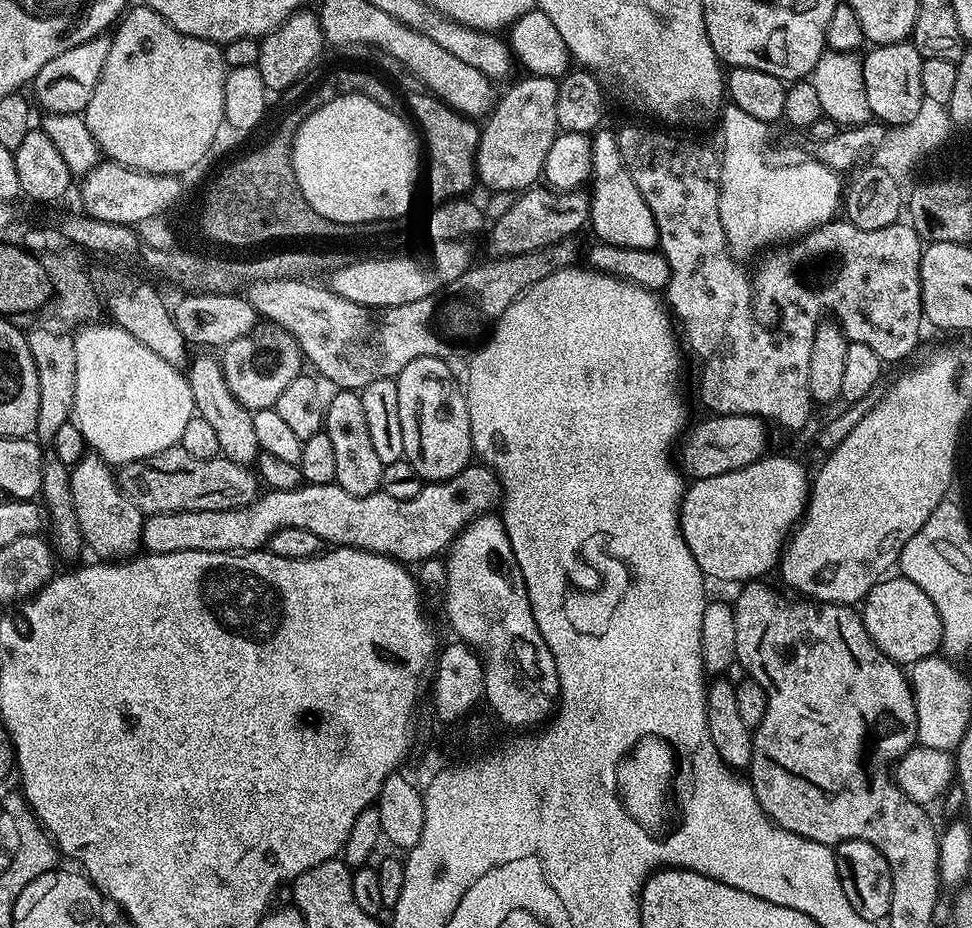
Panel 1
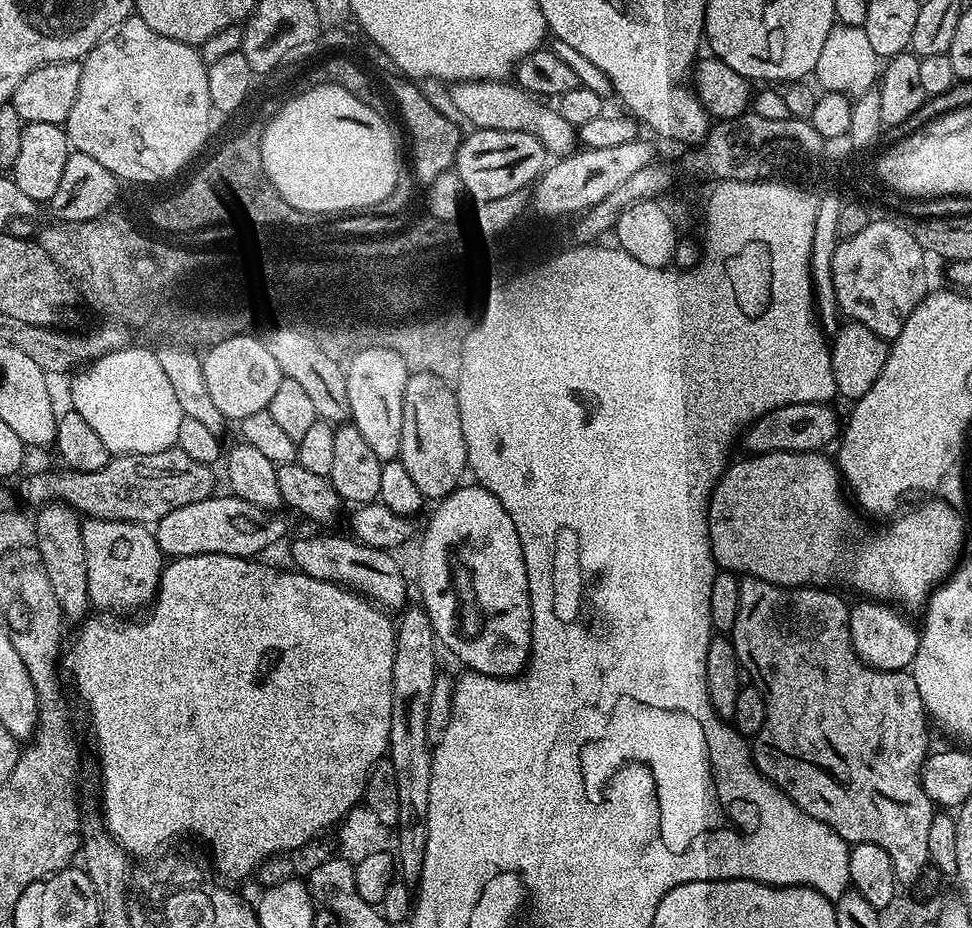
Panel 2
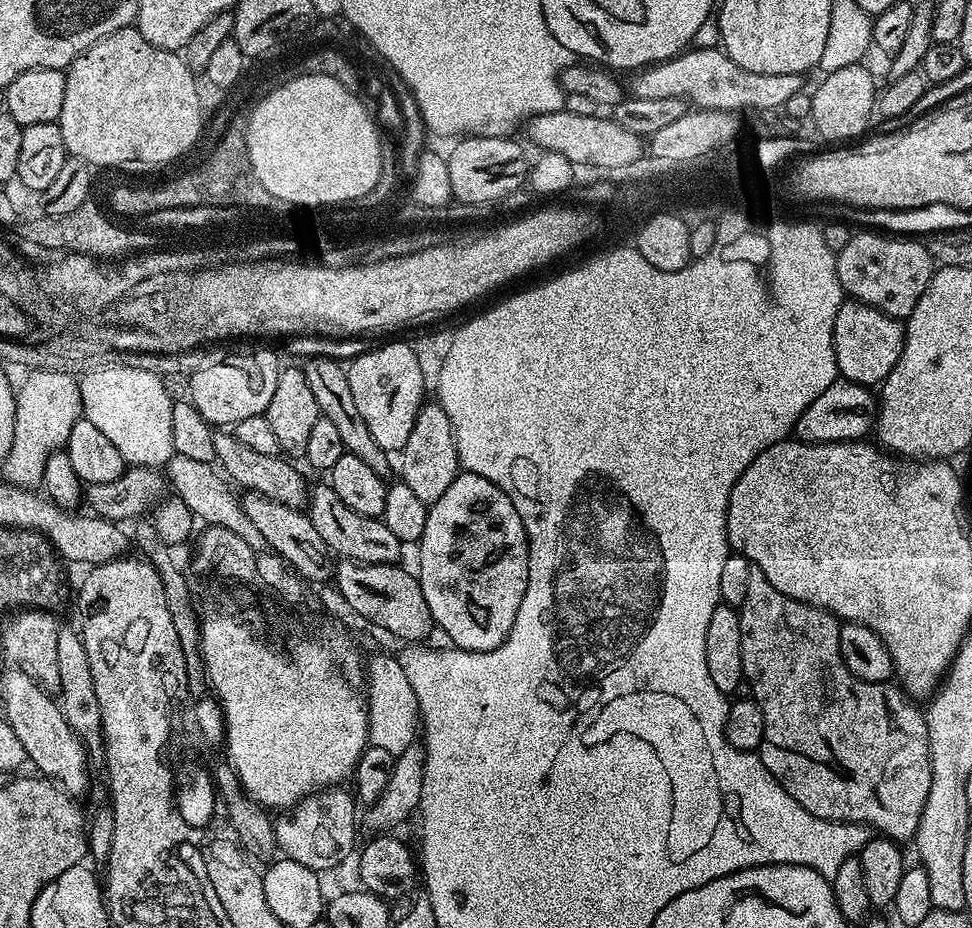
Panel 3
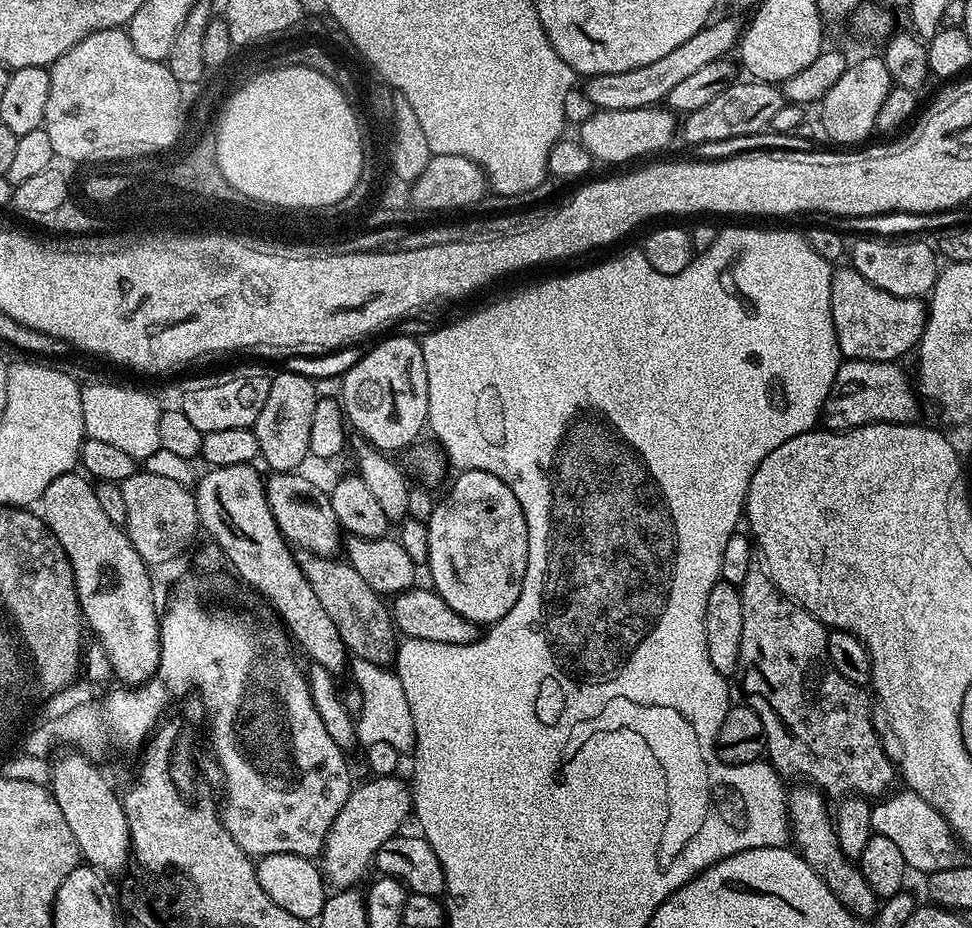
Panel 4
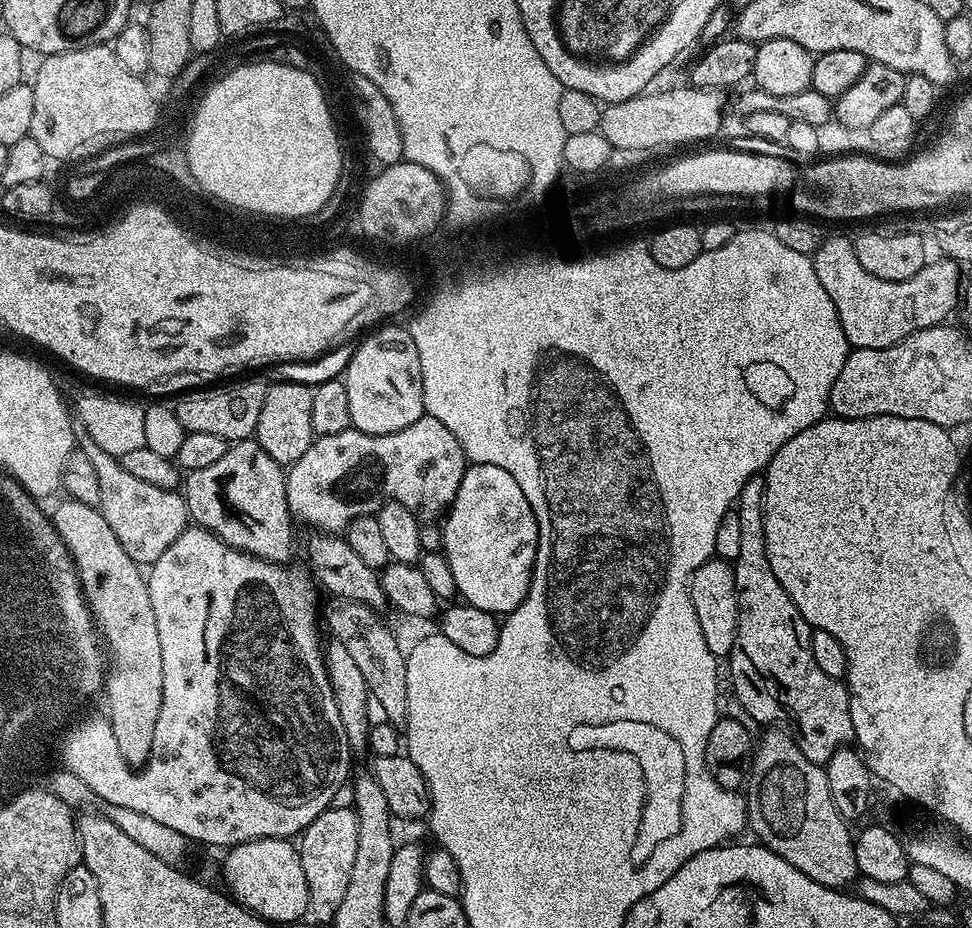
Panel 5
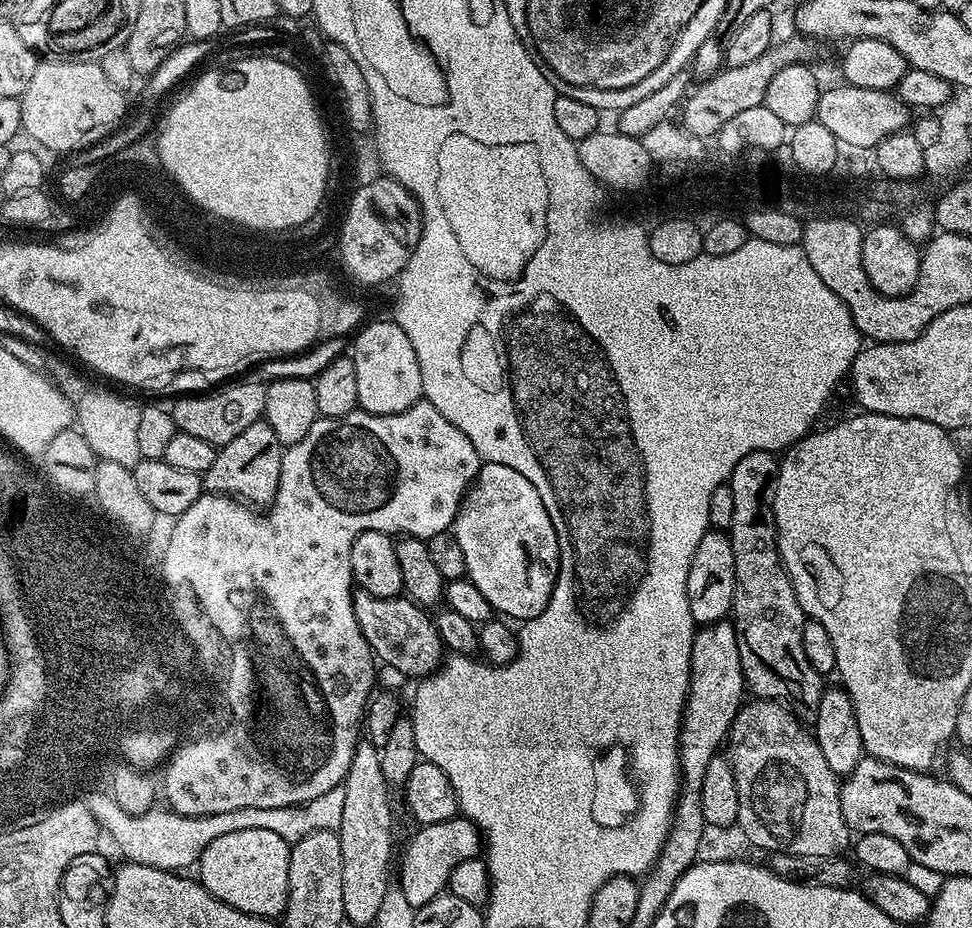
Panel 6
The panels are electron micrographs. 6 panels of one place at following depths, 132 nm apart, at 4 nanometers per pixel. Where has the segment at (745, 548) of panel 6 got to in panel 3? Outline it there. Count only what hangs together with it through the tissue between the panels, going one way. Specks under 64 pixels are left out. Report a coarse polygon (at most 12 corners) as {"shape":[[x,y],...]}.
{"shape":[[750,574],[758,749],[810,814],[911,841],[928,722],[841,621]]}

